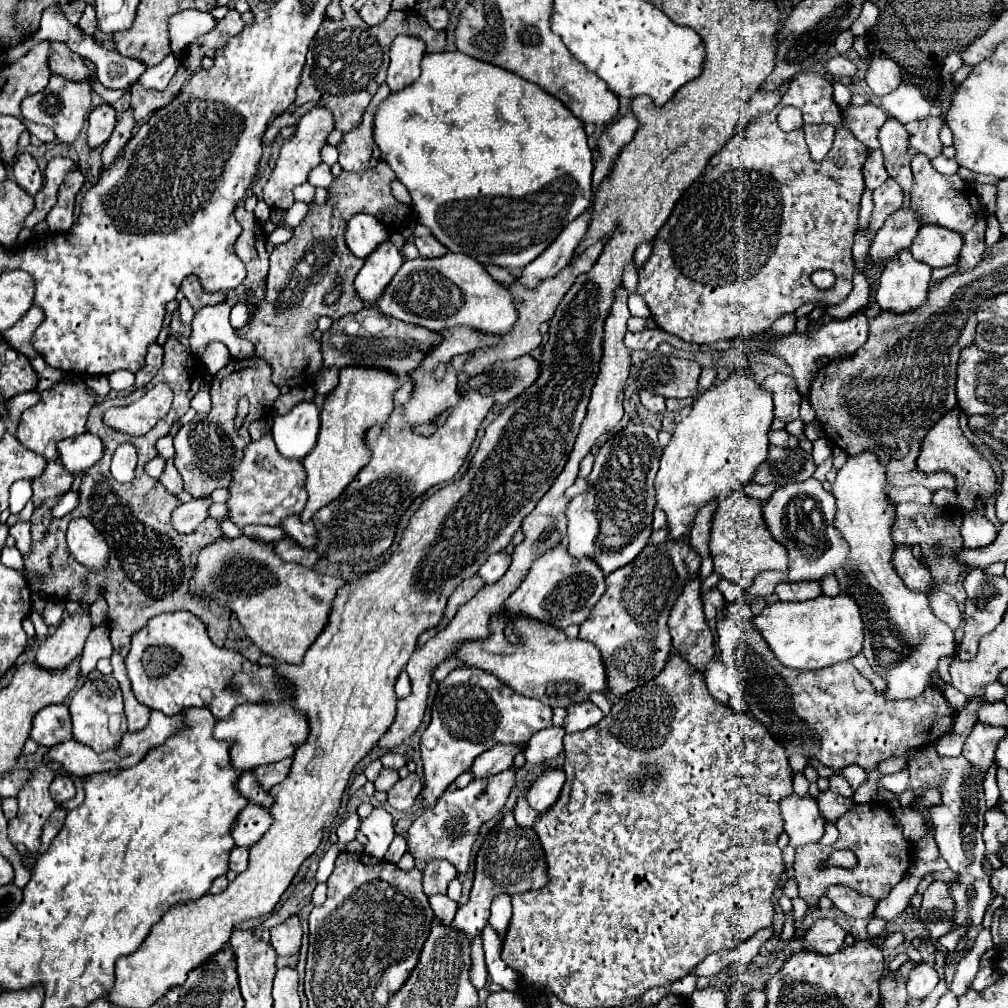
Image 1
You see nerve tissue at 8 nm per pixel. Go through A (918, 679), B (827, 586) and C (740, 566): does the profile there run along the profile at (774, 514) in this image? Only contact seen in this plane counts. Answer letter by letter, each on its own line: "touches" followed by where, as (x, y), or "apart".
A: touches (840, 533)
B: touches (825, 575)
C: touches (777, 542)

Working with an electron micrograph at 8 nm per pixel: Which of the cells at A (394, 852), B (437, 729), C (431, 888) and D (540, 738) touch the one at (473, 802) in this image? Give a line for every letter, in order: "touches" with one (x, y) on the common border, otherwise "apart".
A: touches (407, 844)
B: touches (437, 801)
C: touches (446, 860)
D: touches (514, 777)

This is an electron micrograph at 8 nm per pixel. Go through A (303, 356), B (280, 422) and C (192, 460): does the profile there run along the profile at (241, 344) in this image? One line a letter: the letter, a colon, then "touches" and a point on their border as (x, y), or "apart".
A: touches (248, 339)
B: apart
C: touches (242, 359)

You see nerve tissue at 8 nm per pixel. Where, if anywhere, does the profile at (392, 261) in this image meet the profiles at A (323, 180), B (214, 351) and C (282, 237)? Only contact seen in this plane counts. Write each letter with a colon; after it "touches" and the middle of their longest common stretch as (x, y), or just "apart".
A: apart
B: apart
C: apart

